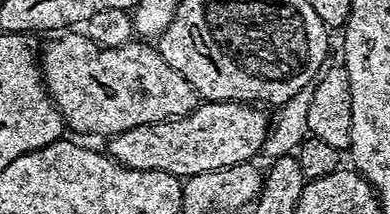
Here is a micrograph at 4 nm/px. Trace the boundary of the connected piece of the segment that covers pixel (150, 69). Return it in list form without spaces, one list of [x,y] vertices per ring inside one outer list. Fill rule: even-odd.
[[[70,30],[65,34],[55,35],[40,52],[42,82],[50,94],[62,116],[62,123],[74,132],[83,132],[86,136],[103,136],[109,138],[116,134],[124,134],[124,130],[132,130],[145,124],[159,124],[165,120],[175,120],[186,116],[197,108],[200,97],[184,74],[176,74],[168,62],[160,55],[157,47],[146,42],[131,42],[115,48],[99,48],[96,42],[89,40],[81,31]]]

